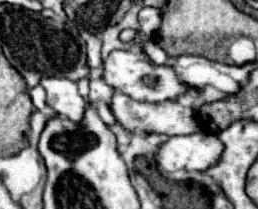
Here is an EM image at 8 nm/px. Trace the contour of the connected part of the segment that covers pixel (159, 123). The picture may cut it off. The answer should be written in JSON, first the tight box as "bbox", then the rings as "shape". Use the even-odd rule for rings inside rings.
{"bbox":[110,89,198,135],"shape":[[[192,89],[180,95],[175,101],[166,100],[160,103],[140,103],[132,101],[130,97],[124,97],[124,93],[114,93],[110,101],[110,109],[116,117],[116,121],[126,129],[126,131],[146,131],[146,133],[166,133],[166,135],[190,135],[198,133],[198,115],[192,109],[195,94]]]}

